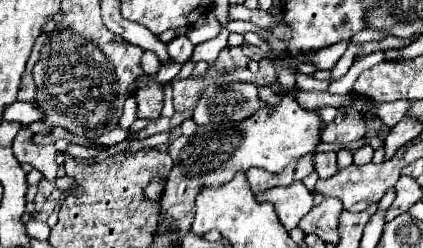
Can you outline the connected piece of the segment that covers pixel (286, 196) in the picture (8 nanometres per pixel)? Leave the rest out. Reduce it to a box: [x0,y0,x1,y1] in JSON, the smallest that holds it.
[255,181,313,231]

